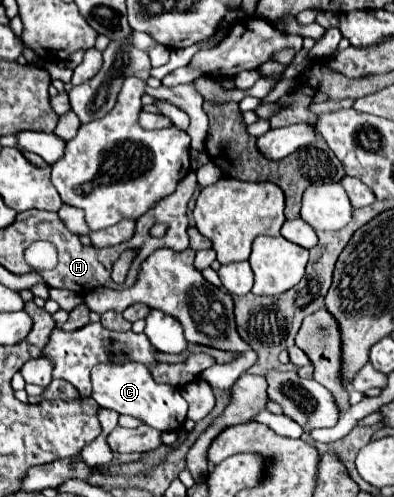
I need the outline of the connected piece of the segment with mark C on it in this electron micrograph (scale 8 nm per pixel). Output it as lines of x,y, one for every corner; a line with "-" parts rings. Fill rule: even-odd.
100,363
92,369
92,385
92,397
100,407
138,418
144,425
158,431
178,431
186,421
188,403
184,401
180,391
172,385
156,383
150,369
142,363

